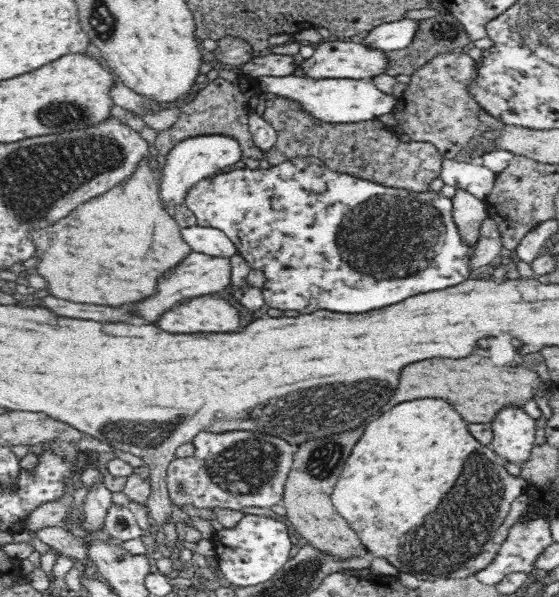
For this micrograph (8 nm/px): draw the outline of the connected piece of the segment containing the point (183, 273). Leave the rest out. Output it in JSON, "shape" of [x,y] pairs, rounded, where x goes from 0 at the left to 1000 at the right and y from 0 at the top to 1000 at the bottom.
{"shape":[[[340,420],[313,449],[299,452],[277,469],[277,489],[249,506],[227,509],[224,519],[234,523],[238,529],[249,529],[263,543],[277,539],[292,523],[311,514],[317,508],[347,496],[372,494],[395,489],[410,476],[413,457],[413,436],[385,434],[356,422]]]}

